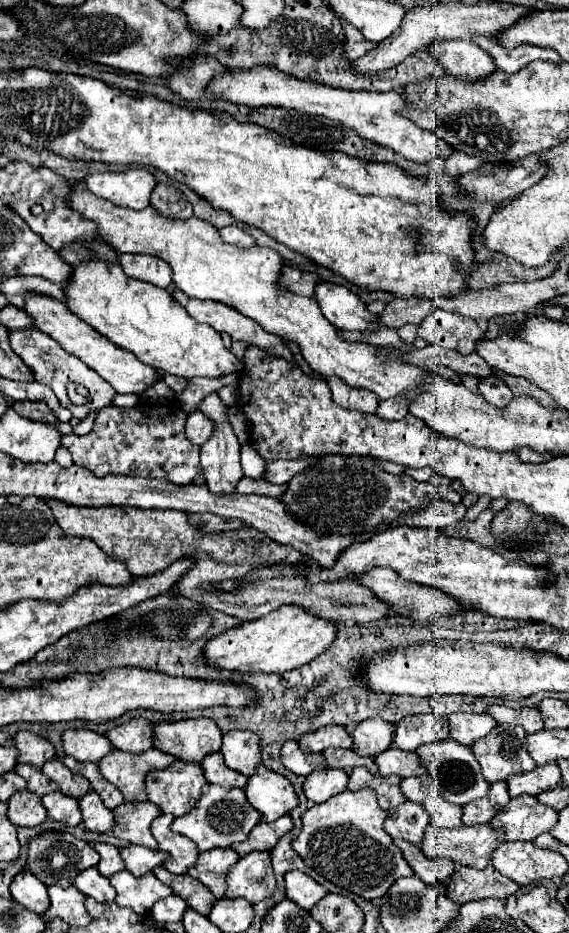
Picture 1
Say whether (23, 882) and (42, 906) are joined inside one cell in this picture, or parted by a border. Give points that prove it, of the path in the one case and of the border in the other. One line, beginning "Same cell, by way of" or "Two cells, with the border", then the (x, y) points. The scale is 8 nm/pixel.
Same cell, by way of (45, 903)

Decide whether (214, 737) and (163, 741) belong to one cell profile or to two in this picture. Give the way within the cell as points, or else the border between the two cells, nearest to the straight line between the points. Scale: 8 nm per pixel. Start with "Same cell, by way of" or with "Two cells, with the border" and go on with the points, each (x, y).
Same cell, by way of (203, 732), (170, 730)

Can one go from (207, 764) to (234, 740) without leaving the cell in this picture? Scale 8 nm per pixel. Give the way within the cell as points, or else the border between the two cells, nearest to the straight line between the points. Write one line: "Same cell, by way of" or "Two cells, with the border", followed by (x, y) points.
Two cells, with the border (220, 751), (228, 768), (237, 770), (248, 777)

